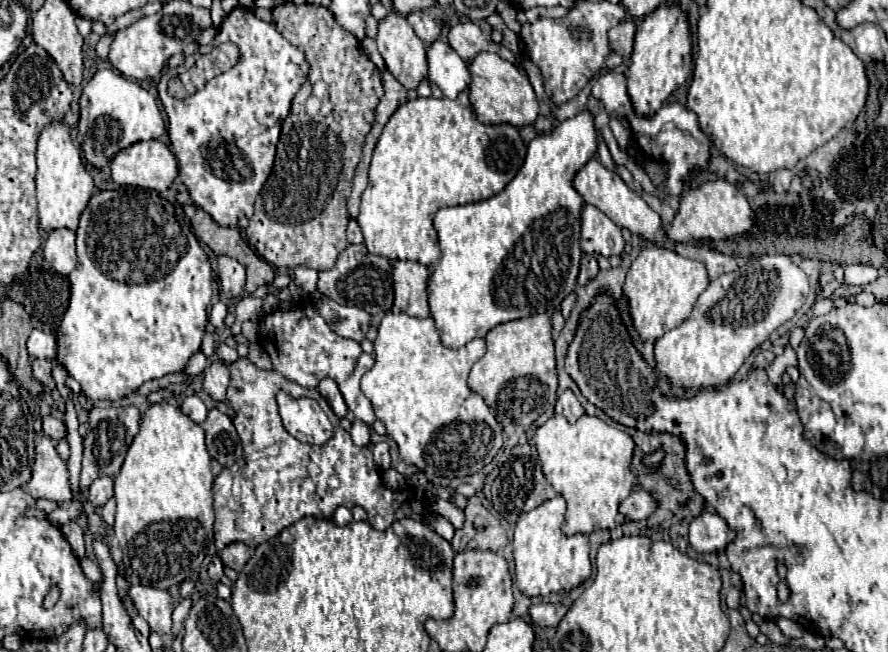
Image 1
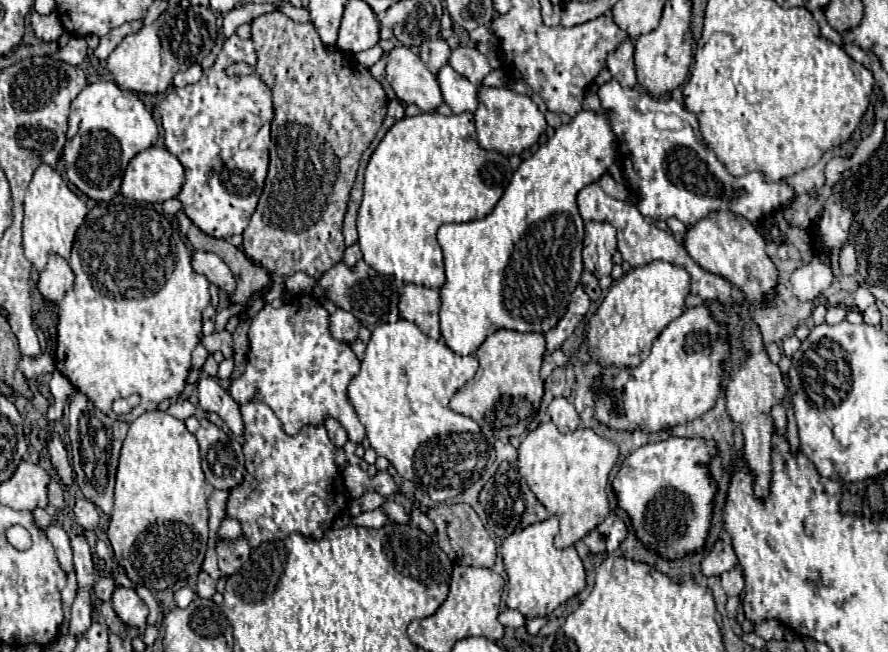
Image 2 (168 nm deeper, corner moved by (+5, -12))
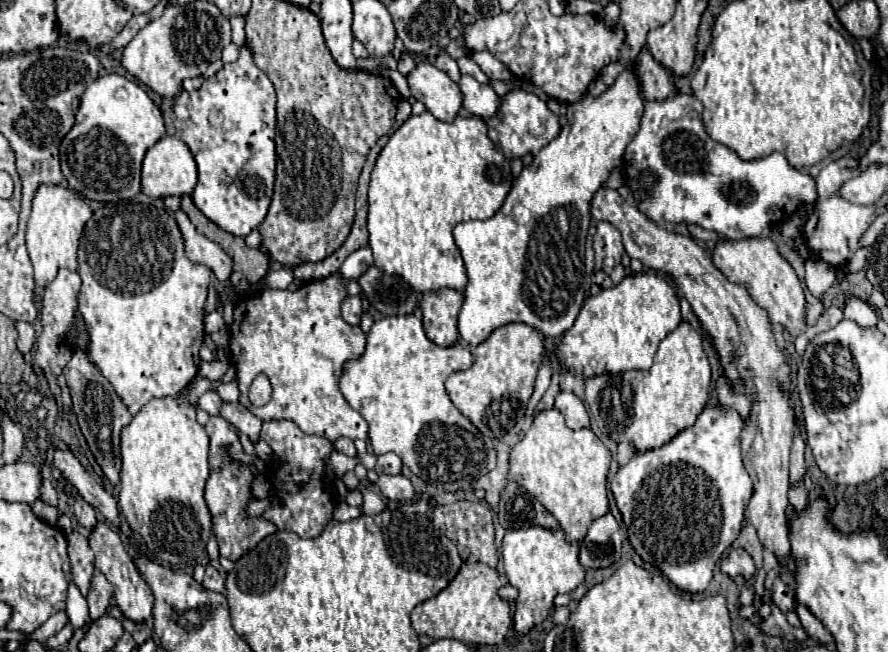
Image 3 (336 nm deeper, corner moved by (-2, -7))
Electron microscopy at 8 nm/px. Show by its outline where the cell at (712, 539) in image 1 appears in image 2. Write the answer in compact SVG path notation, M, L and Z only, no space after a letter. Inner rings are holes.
M718 540L714 544L714 550L704 558L702 572L704 572L704 576L720 576L736 566L738 566L738 558L736 558L732 546Z

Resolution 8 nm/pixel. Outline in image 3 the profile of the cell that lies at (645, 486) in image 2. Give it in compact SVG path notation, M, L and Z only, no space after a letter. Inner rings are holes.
M707 407L697 417L693 427L677 433L669 443L637 453L627 465L619 467L611 481L617 507L623 515L623 523L629 533L633 549L643 561L657 565L679 589L701 593L707 589L717 561L725 549L737 539L745 505L753 493L753 483L741 461L739 435L743 431L743 419L737 411L721 411L721 407Z

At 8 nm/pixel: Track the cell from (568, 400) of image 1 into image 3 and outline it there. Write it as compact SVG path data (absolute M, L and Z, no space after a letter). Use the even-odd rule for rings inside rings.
M561 391L555 397L555 409L559 409L565 417L565 423L569 429L583 429L589 427L589 413L583 405L583 401L569 391Z

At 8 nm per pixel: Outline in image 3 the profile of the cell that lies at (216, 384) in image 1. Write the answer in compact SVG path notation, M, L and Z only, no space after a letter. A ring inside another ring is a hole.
M223 403L221 405L221 417L225 417L241 433L245 433L253 443L259 439L263 421L259 417L255 417L245 405L241 405L241 403Z

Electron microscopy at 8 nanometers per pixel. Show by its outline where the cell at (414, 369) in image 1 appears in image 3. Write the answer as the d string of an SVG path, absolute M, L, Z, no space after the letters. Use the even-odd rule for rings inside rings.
M383 317L371 327L365 353L345 365L339 387L349 405L369 421L369 441L375 455L393 451L415 477L439 491L457 493L495 467L495 453L489 451L475 425L451 403L445 389L451 373L471 365L473 355L465 345L439 347L427 339L419 317Z

